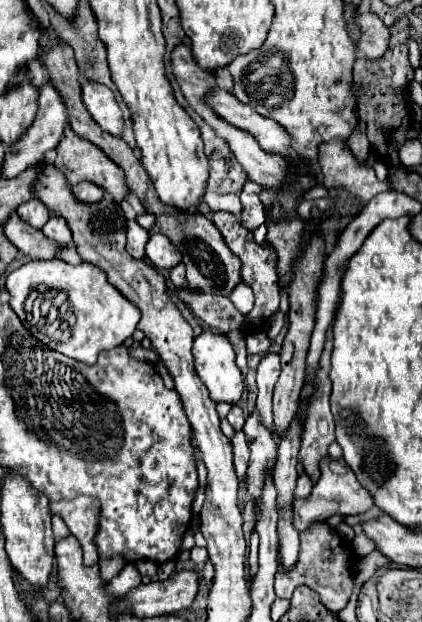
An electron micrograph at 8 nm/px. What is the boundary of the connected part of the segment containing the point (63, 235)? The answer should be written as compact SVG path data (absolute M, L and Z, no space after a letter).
M52 216L52 218L50 218L46 224L44 224L42 232L44 232L44 236L46 236L48 240L56 242L56 244L58 244L58 246L62 246L62 248L72 246L70 228L66 228L66 222L58 220L58 216Z

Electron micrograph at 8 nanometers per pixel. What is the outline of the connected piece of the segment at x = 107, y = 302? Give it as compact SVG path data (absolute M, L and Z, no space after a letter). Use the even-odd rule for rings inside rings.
M32 260L26 262L22 268L12 270L6 278L6 290L10 294L10 306L14 308L14 312L18 314L18 318L24 322L24 326L28 330L34 332L34 336L42 336L48 348L62 352L68 358L74 358L78 362L84 364L96 364L96 356L102 350L112 350L116 346L120 346L128 336L132 336L132 332L136 330L136 324L140 322L140 312L138 308L134 308L134 304L130 304L108 280L106 274L90 264L90 262L82 262L82 264L66 264L62 260ZM38 286L44 288L56 288L66 292L68 302L72 312L76 314L76 324L70 330L70 320L64 322L60 320L58 324L46 324L46 332L50 332L50 336L42 336L42 330L36 328L36 324L32 322L32 316L26 312L26 298L30 296L32 290L36 290ZM70 338L70 340L68 340ZM64 340L64 342L62 342Z

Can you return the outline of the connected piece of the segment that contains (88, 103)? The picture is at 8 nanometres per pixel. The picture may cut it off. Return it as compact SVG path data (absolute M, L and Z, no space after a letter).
M84 82L82 84L82 102L90 112L92 120L112 136L120 136L122 132L122 112L110 88L98 82Z

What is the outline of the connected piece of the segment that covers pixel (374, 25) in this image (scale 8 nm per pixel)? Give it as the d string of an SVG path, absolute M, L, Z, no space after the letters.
M372 12L358 14L354 18L354 24L358 24L360 28L358 50L370 60L384 56L384 52L388 50L388 38L390 38L388 26Z

